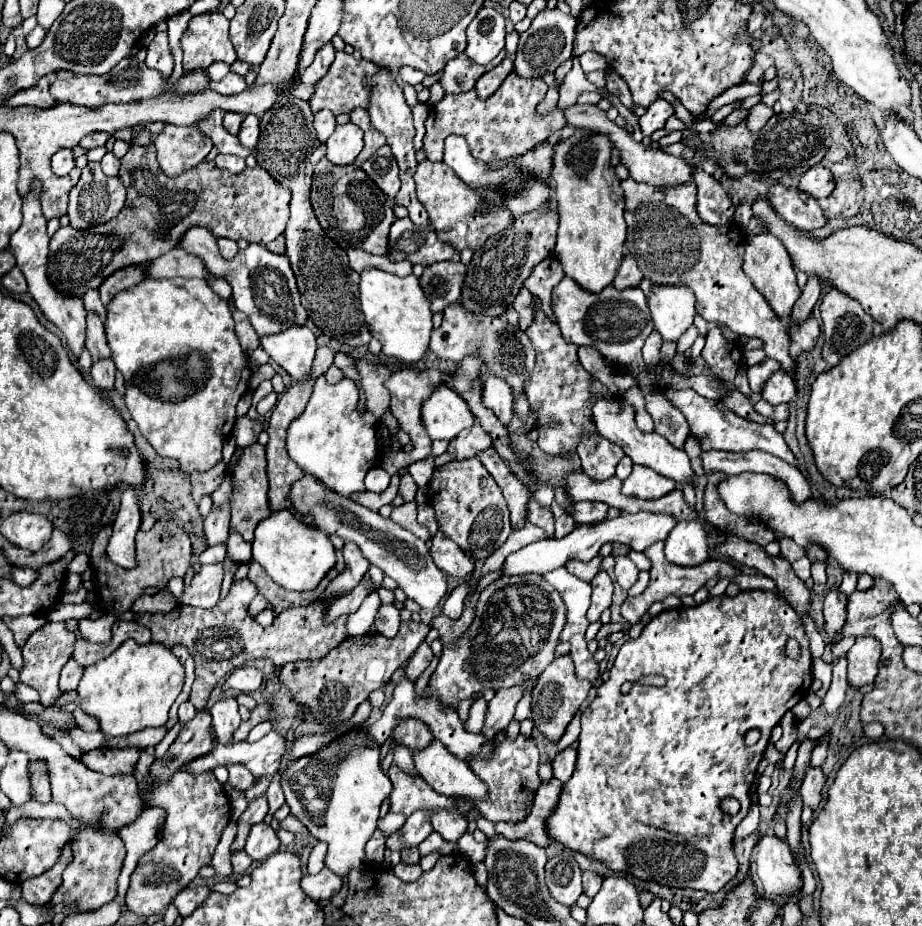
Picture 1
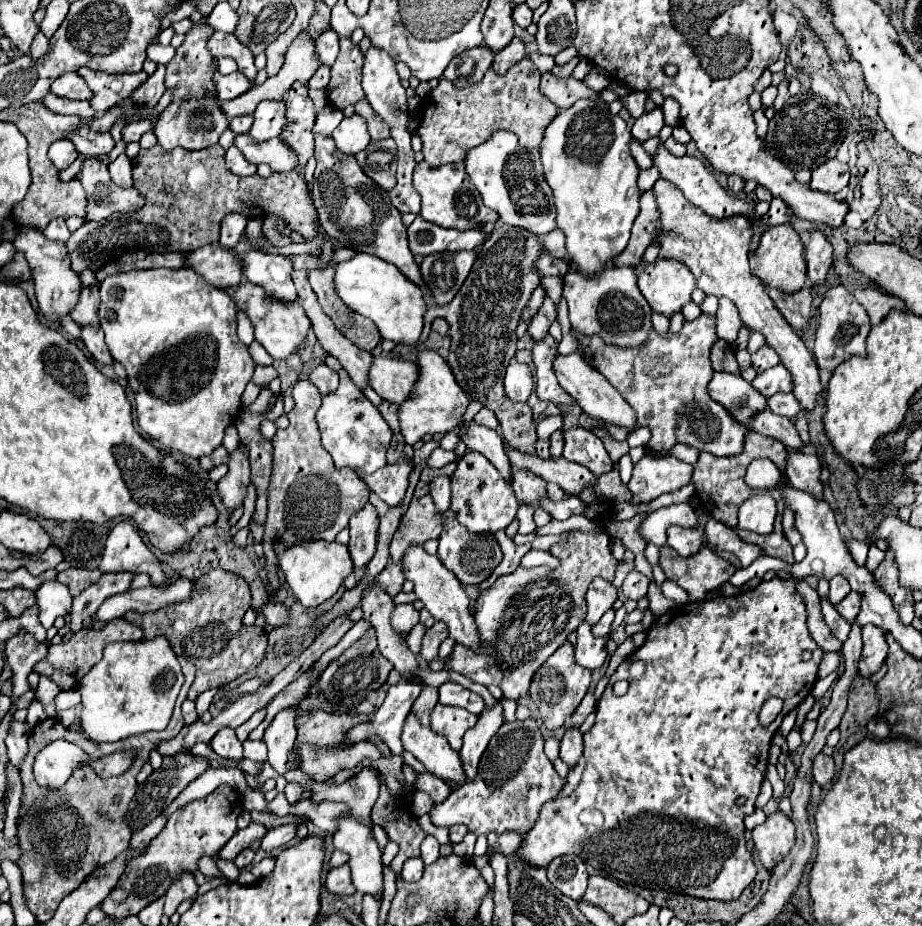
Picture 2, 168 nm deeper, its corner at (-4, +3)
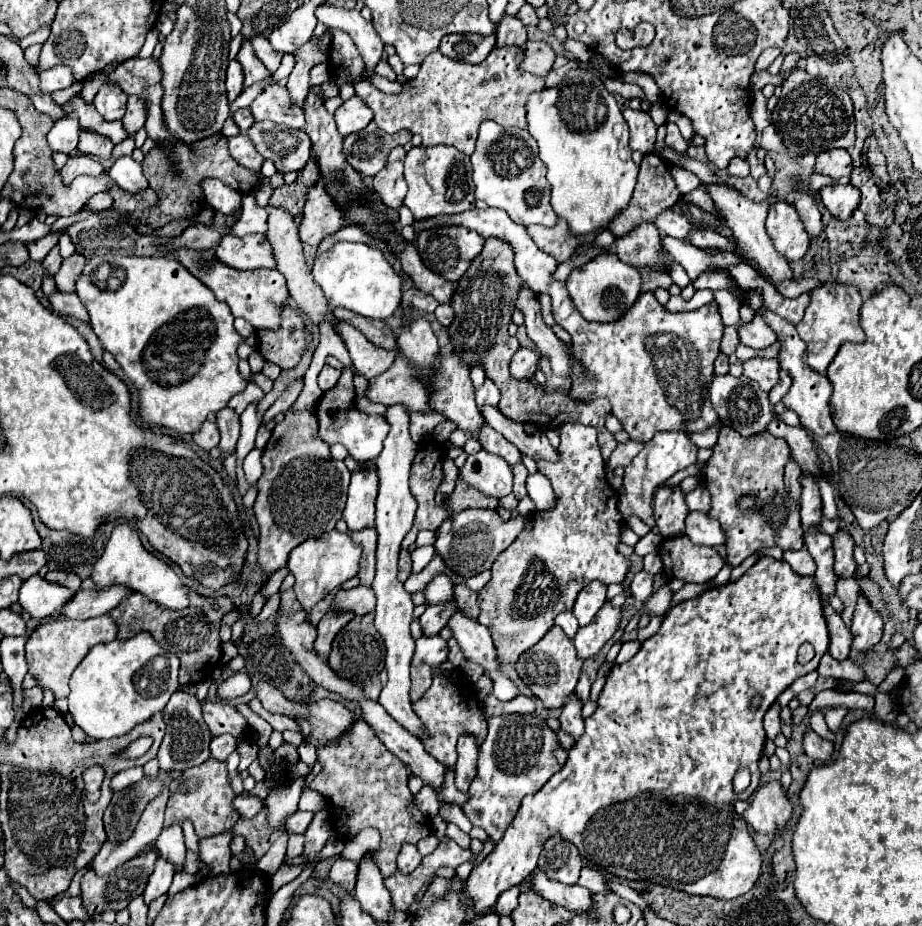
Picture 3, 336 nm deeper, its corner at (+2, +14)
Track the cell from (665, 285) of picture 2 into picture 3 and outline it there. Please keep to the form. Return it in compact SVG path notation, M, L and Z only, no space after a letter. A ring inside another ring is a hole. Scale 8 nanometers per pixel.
M655 224L637 226L633 234L625 234L625 238L617 238L615 252L621 262L637 270L653 268L659 272L669 272L669 268L663 264L663 256L667 252L661 244L661 234Z

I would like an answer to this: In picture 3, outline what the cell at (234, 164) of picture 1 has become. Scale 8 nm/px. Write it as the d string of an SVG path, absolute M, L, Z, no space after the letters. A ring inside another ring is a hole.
M243 134L235 136L235 138L229 138L229 154L241 164L241 166L247 166L255 172L261 170L261 164L263 164L263 156L255 150L255 146L249 142L249 138L245 138Z

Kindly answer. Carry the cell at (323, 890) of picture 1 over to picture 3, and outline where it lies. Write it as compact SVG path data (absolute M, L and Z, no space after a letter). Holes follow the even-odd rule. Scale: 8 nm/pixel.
M339 856L339 858L331 864L329 878L331 878L337 886L353 892L353 888L355 888L355 876L357 876L357 866L359 866L357 862Z

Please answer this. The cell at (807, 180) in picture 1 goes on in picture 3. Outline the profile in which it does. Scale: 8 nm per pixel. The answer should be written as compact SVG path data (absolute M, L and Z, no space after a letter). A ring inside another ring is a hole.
M843 148L821 152L817 156L815 172L817 174L831 176L833 180L839 180L843 176L849 176L851 174L851 156L849 156L849 152L843 150Z

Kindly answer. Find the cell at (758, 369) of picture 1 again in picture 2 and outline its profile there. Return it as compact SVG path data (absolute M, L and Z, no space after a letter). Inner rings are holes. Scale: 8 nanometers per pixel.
M765 343L759 351L755 351L755 353L751 355L751 361L753 361L755 371L761 373L761 371L765 371L765 369L769 369L769 367L775 367L775 365L779 363L779 355Z

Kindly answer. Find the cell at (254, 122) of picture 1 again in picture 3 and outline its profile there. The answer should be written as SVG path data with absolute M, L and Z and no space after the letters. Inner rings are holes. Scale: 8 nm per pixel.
M281 84L267 86L263 94L259 94L253 100L249 110L257 122L271 120L275 124L283 124L289 128L303 128L305 124L303 110L291 102L287 88Z

